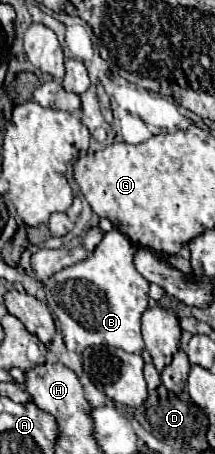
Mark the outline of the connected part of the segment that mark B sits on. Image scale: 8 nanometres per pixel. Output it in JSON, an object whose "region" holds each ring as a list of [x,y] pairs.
{"region":[[[112,230],[96,246],[90,258],[76,262],[44,282],[48,306],[62,326],[64,342],[70,352],[82,352],[88,346],[116,346],[140,354],[144,340],[140,316],[148,308],[148,282],[134,268],[136,246],[118,230]]]}

